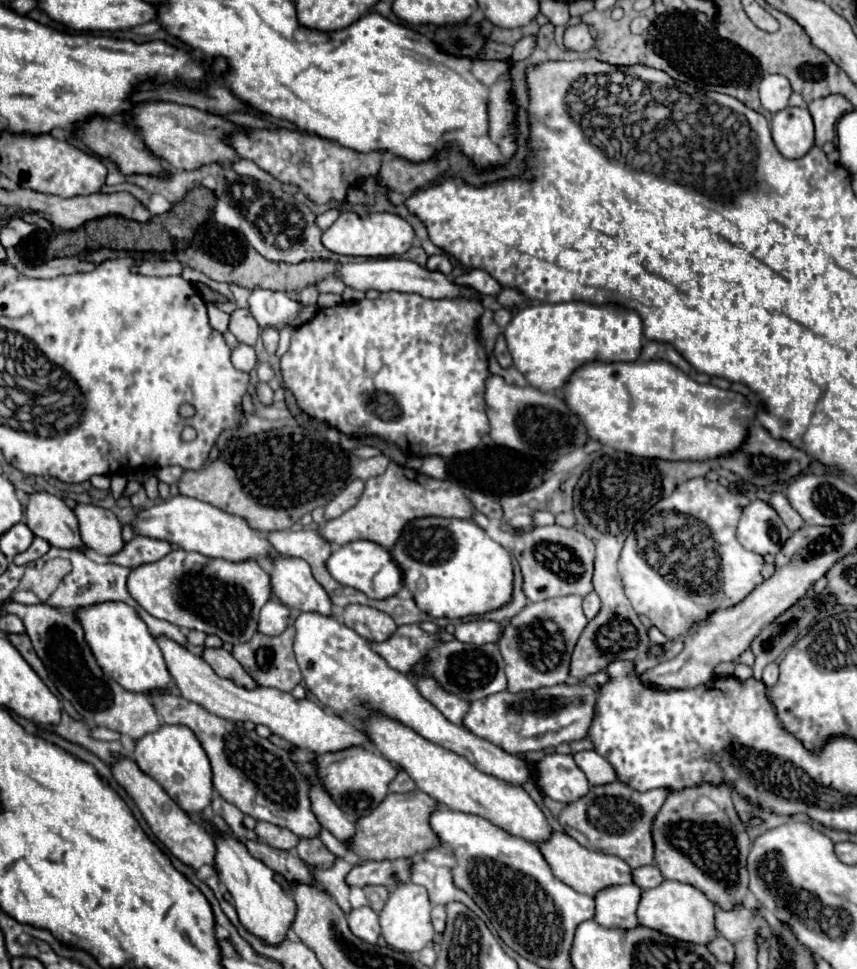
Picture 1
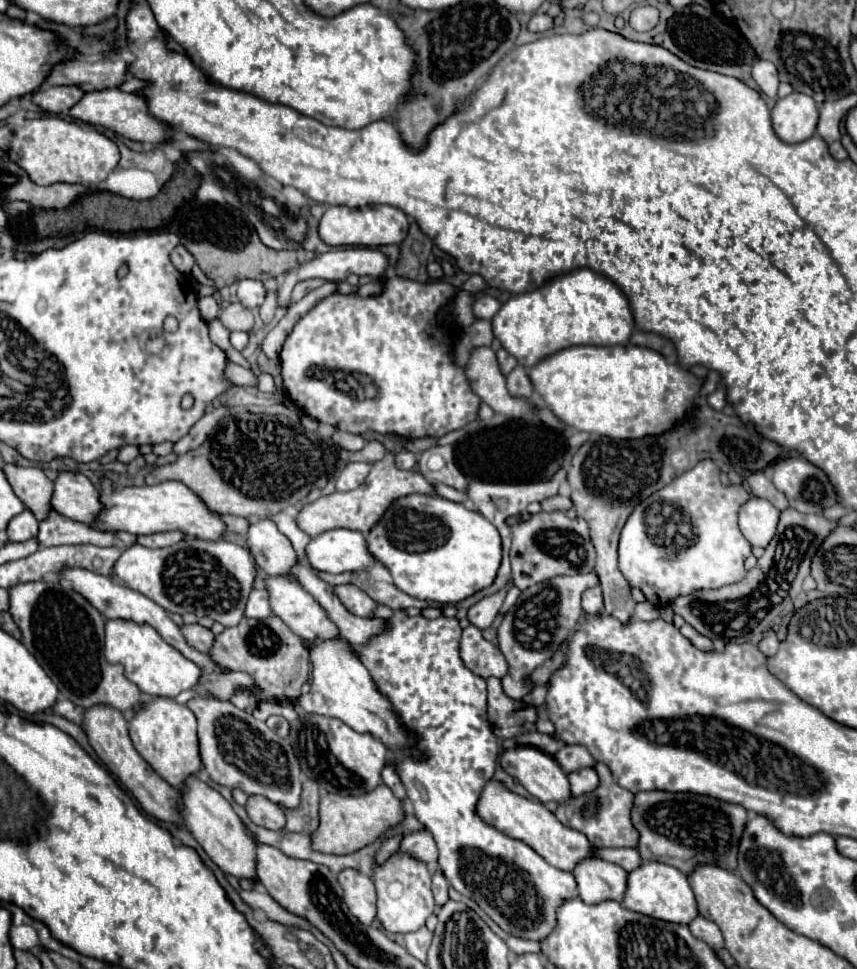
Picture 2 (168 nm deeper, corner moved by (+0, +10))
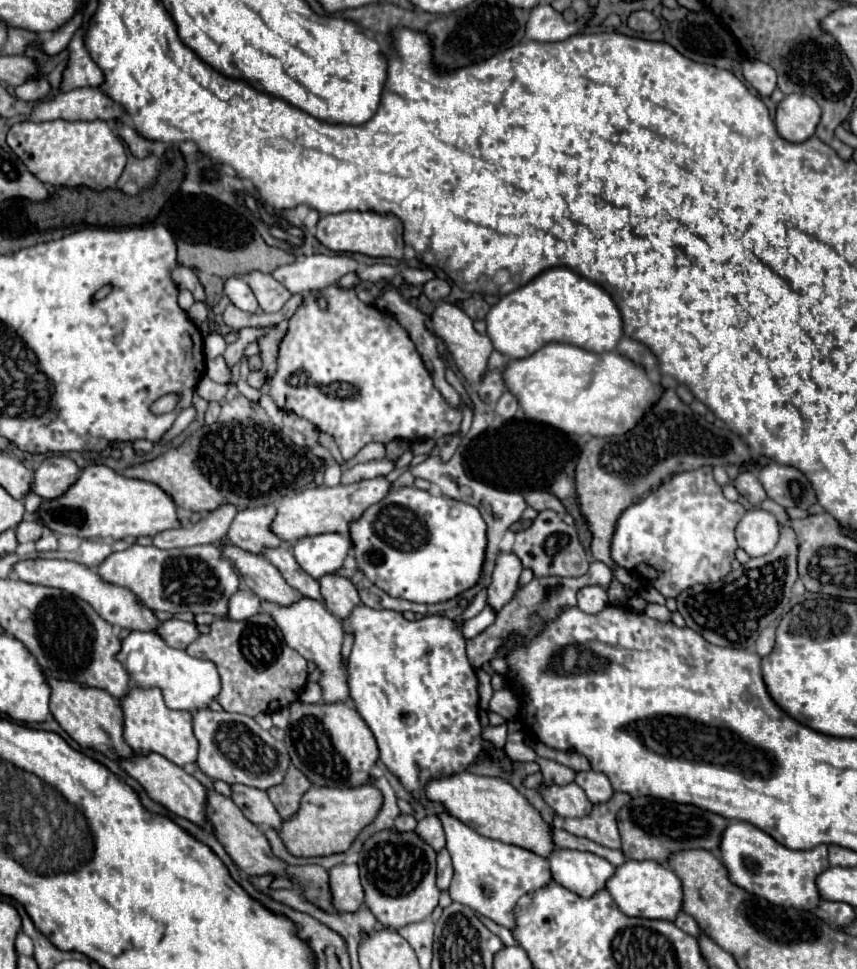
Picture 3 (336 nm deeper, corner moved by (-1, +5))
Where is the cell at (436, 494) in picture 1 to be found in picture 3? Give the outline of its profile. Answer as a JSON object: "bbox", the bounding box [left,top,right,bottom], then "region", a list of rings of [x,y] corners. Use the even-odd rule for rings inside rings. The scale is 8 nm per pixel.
{"bbox":[269,478,391,542],"region":[[[373,478],[373,480],[361,480],[357,484],[349,484],[349,486],[335,486],[335,488],[327,488],[327,486],[315,486],[315,488],[307,488],[301,492],[295,492],[291,496],[281,498],[281,502],[277,504],[277,514],[269,526],[269,530],[287,542],[297,542],[305,536],[313,536],[313,534],[323,534],[323,532],[339,532],[339,534],[347,534],[349,532],[349,522],[357,520],[369,506],[377,504],[381,498],[385,498],[385,494],[389,492],[391,482],[387,482],[385,478]]]}

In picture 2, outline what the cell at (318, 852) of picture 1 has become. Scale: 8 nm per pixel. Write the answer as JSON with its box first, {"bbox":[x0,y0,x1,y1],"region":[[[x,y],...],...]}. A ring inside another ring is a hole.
{"bbox":[284,779,320,835],"region":[[[304,779],[302,787],[304,789],[302,789],[300,807],[284,809],[284,813],[286,813],[286,831],[312,835],[316,831],[316,825],[320,825],[320,819],[318,819],[320,793],[318,793],[316,783],[310,781],[310,779]]]}

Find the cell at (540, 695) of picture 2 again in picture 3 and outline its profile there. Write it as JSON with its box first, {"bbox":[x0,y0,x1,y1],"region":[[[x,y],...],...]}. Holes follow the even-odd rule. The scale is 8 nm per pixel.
{"bbox":[481,726,507,746],"region":[[[485,726],[485,728],[483,728],[483,732],[481,732],[481,736],[483,736],[487,742],[495,744],[495,746],[505,746],[507,728],[505,728],[505,726],[501,726],[501,728],[495,728],[495,726]]]}

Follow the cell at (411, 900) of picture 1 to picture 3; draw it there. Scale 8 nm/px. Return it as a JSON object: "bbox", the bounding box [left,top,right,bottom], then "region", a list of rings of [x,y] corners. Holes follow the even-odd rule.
{"bbox":[357,828,439,928],"region":[[[395,828],[375,832],[363,842],[357,864],[361,870],[365,904],[383,926],[403,928],[431,916],[439,902],[435,850],[415,832],[397,832]]]}

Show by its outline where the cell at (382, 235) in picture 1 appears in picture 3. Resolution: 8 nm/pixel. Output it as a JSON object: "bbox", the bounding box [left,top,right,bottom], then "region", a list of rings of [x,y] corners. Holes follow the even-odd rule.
{"bbox":[315,212,403,258],"region":[[[341,212],[321,216],[315,228],[315,238],[333,252],[359,252],[373,258],[403,258],[403,224],[391,214],[381,216],[377,212]]]}

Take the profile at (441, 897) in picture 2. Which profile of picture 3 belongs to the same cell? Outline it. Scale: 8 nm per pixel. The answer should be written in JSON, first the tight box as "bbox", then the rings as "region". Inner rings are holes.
{"bbox":[437,848,453,890],"region":[[[443,848],[437,852],[437,886],[441,890],[447,890],[451,884],[451,876],[453,876],[451,858],[449,858],[449,852]]]}

